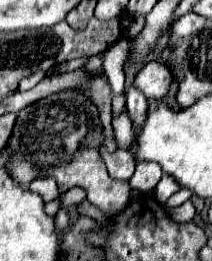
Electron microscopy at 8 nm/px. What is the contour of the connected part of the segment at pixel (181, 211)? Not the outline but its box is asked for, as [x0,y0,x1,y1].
[161,200,195,223]

